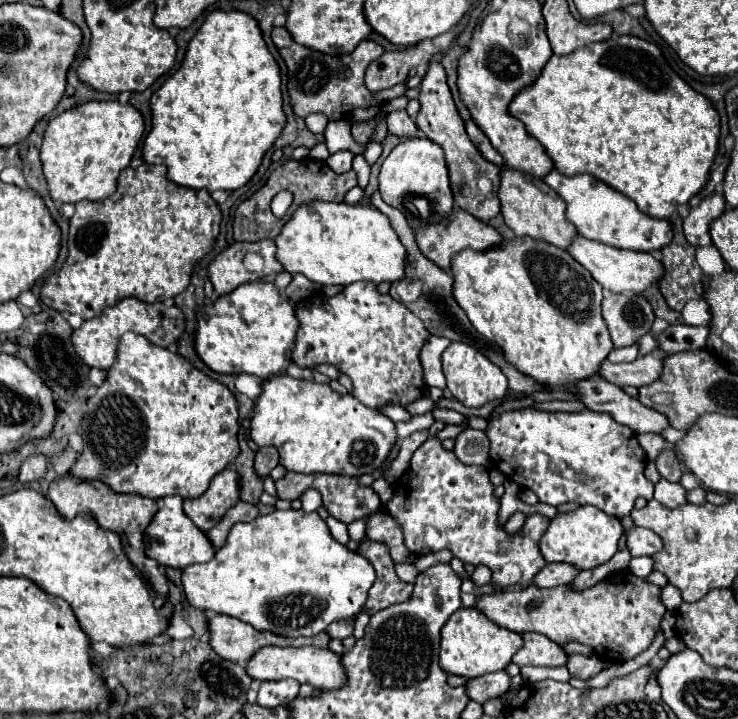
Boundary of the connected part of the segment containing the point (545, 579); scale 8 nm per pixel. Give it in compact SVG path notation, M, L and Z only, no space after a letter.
M547 564L543 570L539 570L535 574L531 584L537 588L561 586L561 584L569 584L577 574L579 574L579 570L569 568L569 564Z

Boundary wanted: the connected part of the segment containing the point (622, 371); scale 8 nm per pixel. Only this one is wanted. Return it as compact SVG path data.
M643 356L637 358L629 364L613 364L613 362L603 362L599 366L599 376L605 378L607 382L615 386L635 386L641 388L643 384L649 384L655 380L655 374L659 374L659 364L663 364L663 356Z

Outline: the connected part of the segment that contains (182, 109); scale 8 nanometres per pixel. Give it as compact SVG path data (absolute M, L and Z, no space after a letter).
M213 10L189 40L185 60L163 86L151 96L151 130L145 136L141 156L147 164L167 166L167 176L175 184L195 190L237 190L259 168L265 152L283 130L281 76L275 58L269 54L259 24L239 10Z

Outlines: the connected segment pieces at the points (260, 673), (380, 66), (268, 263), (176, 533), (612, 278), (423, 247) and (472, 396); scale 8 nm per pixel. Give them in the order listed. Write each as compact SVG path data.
M265 646L259 648L247 662L245 666L247 674L253 680L285 680L285 678L293 678L299 684L311 684L313 688L337 688L339 684L343 684L343 680L347 676L343 676L341 664L339 664L339 654L333 654L327 648L311 648L311 646L303 646L303 648L293 648L293 646Z
M445 32L441 36L421 40L415 46L383 52L365 72L365 86L369 92L381 92L393 88L395 84L403 82L409 74L409 68L419 66L421 62L429 62L435 54L443 54L451 48L455 40L453 32Z
M259 240L259 242L235 242L219 252L207 266L209 280L217 292L217 296L225 296L233 292L239 284L261 280L269 274L281 272L279 262L275 260L275 244L273 240Z
M163 496L157 500L157 512L147 526L145 532L145 546L147 546L147 556L157 560L161 566L171 566L171 568L183 568L187 564L203 564L211 560L215 550L211 548L211 542L207 540L205 532L199 532L187 516L183 516L183 498L181 496Z
M577 236L577 240L571 240L571 244L567 246L567 252L581 264L585 266L591 276L607 290L611 292L635 292L641 294L643 290L647 290L653 282L659 280L659 276L663 274L663 268L659 264L659 260L655 256L651 256L649 252L633 252L633 250L619 250L607 244L599 244L587 238Z
M455 208L455 212L457 214L451 214L451 218L441 220L439 224L417 228L417 232L415 232L415 240L417 240L417 246L423 252L423 256L429 258L431 262L435 262L445 272L449 272L451 256L457 254L457 252L461 252L463 248L489 250L489 248L493 248L493 246L497 246L497 244L503 242L503 238L497 234L497 230L493 226L475 220L469 212L463 212L461 208Z
M451 342L447 350L441 354L441 364L443 364L443 374L447 378L449 392L465 406L479 408L489 400L501 398L507 392L507 378L503 376L503 372L499 372L495 364L491 364L479 350L475 350L469 344Z

